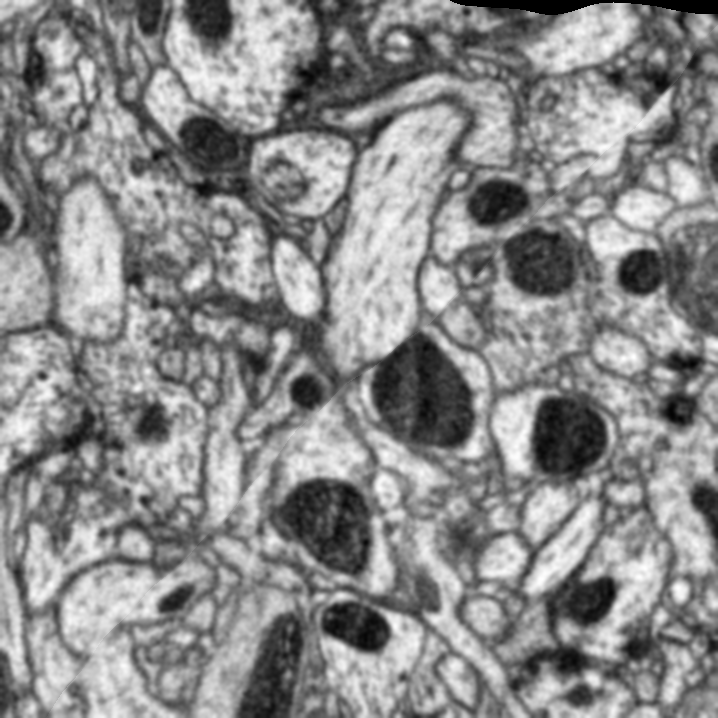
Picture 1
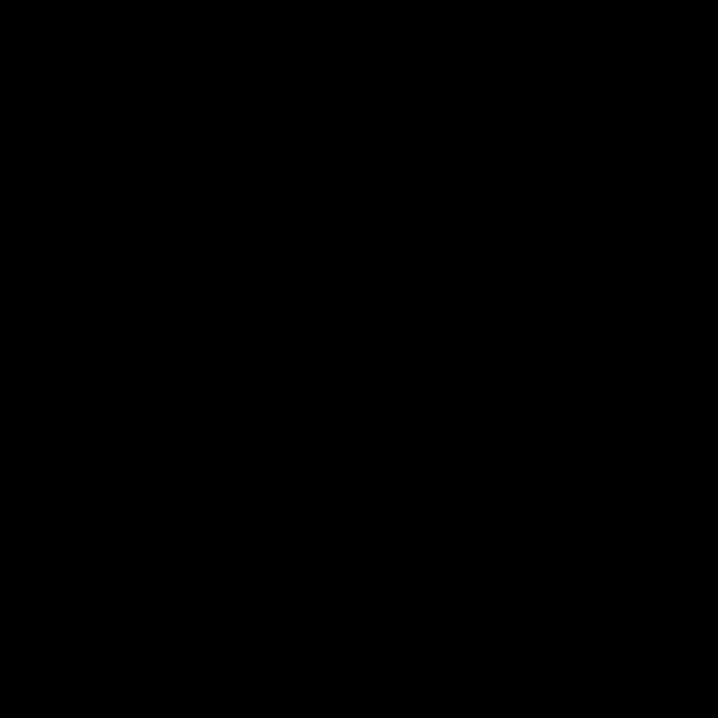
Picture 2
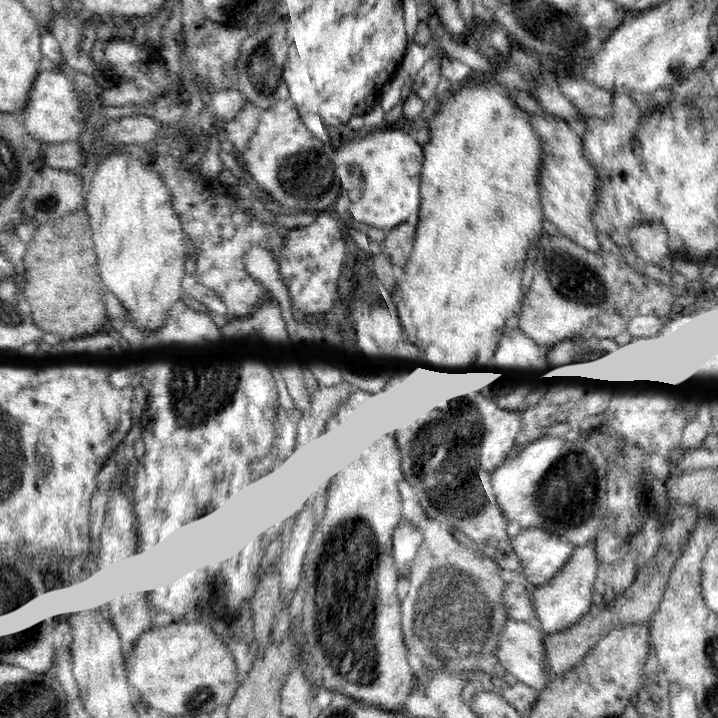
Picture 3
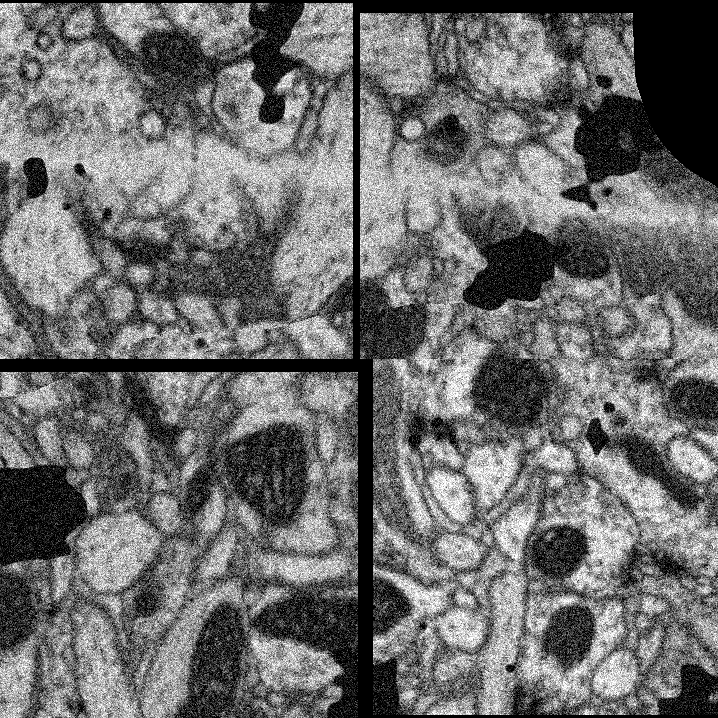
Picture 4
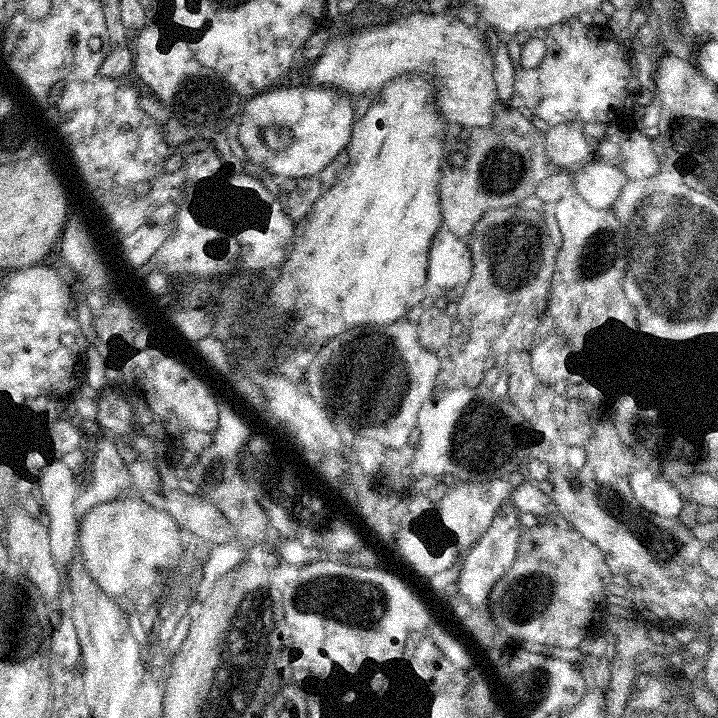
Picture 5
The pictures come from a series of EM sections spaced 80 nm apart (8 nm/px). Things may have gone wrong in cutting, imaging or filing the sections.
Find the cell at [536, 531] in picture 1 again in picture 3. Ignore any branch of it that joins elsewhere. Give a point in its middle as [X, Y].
[540, 555]

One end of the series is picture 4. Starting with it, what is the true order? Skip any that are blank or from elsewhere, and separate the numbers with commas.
4, 5, 1, 3

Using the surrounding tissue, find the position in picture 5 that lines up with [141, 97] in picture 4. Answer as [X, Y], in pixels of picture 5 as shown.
[161, 138]

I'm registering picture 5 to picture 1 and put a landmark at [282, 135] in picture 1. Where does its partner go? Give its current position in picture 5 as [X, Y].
[290, 91]

